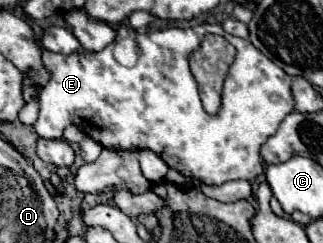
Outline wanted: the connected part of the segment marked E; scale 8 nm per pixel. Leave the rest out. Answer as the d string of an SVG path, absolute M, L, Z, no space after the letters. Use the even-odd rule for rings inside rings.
M219 24L149 32L117 26L117 40L127 36L139 44L137 64L131 68L115 60L113 44L101 52L79 48L67 56L43 52L43 66L51 76L39 94L35 132L41 138L55 140L63 138L63 130L73 124L111 150L153 150L169 168L207 186L221 186L231 180L253 180L263 174L259 148L295 108L291 76L265 58L249 40L223 32ZM207 34L219 34L237 48L229 82L223 86L221 116L209 116L203 110L197 80L189 66L191 52L199 48Z

